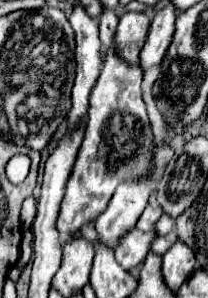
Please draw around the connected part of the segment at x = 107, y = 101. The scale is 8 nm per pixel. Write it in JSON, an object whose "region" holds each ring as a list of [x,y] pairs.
{"region":[[[109,47],[99,81],[89,97],[85,137],[67,183],[65,199],[61,203],[61,213],[57,219],[57,231],[61,239],[77,233],[85,221],[97,219],[97,215],[105,211],[121,181],[131,181],[149,173],[149,145],[153,141],[153,133],[141,97],[141,81],[143,71],[139,63],[129,65],[119,57],[115,47]]]}

